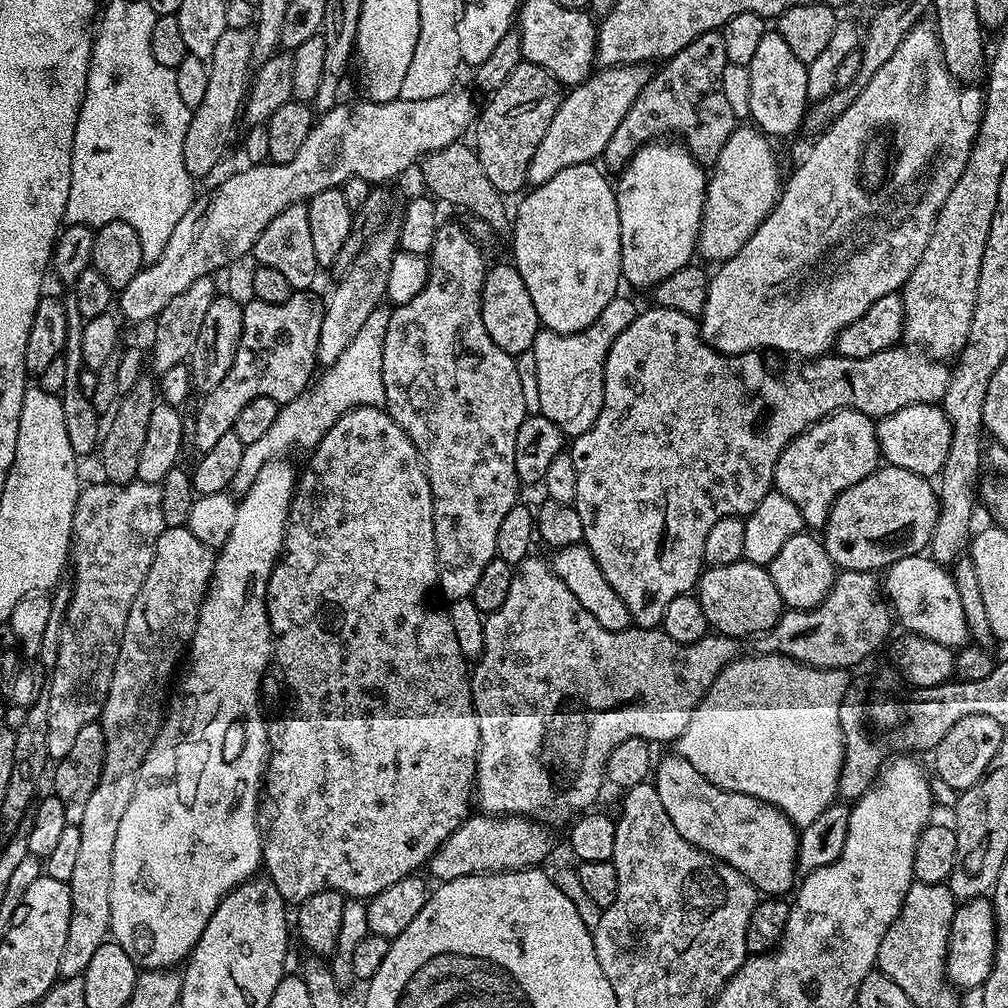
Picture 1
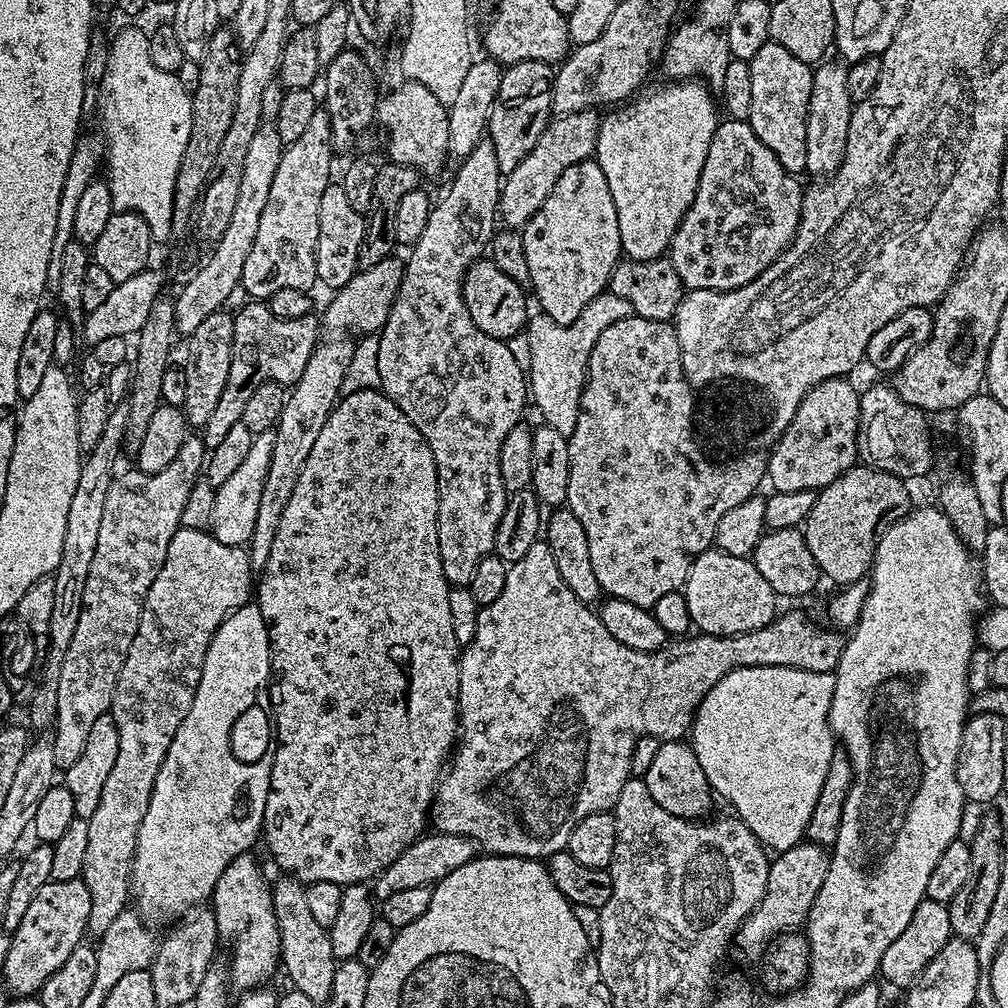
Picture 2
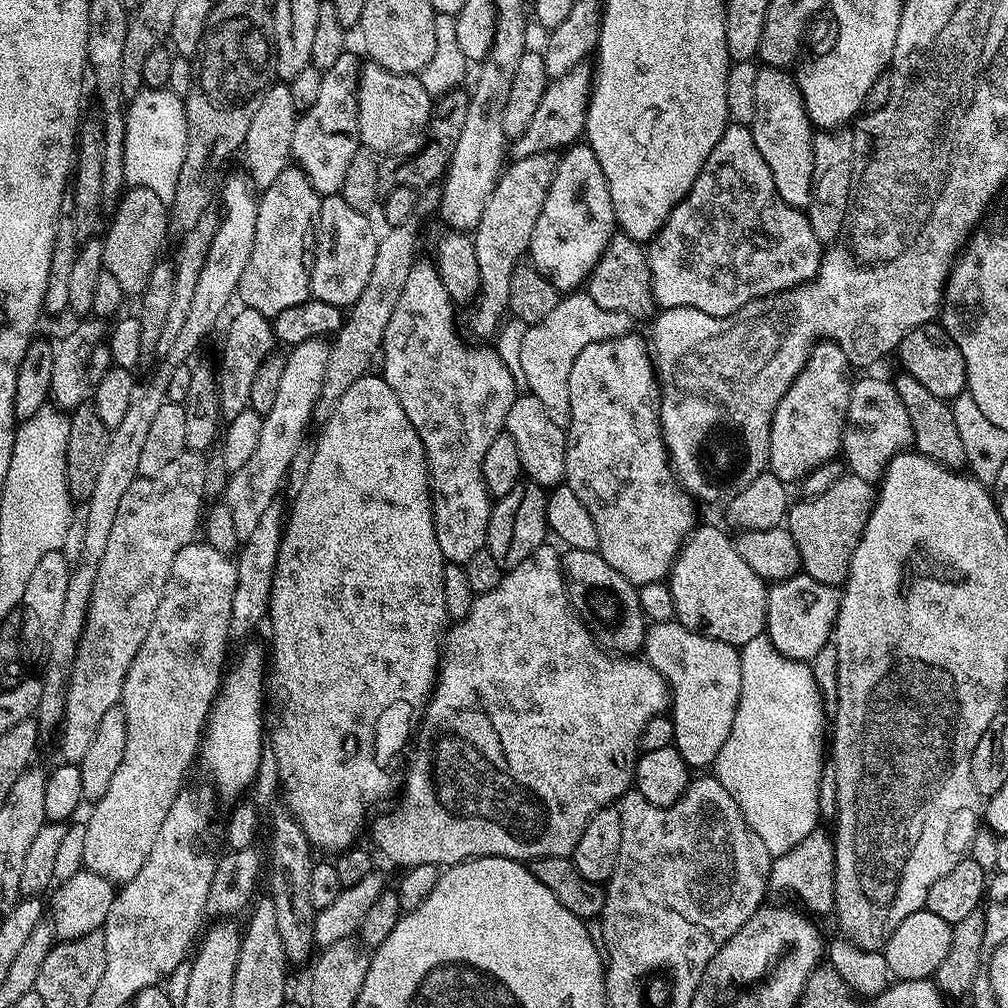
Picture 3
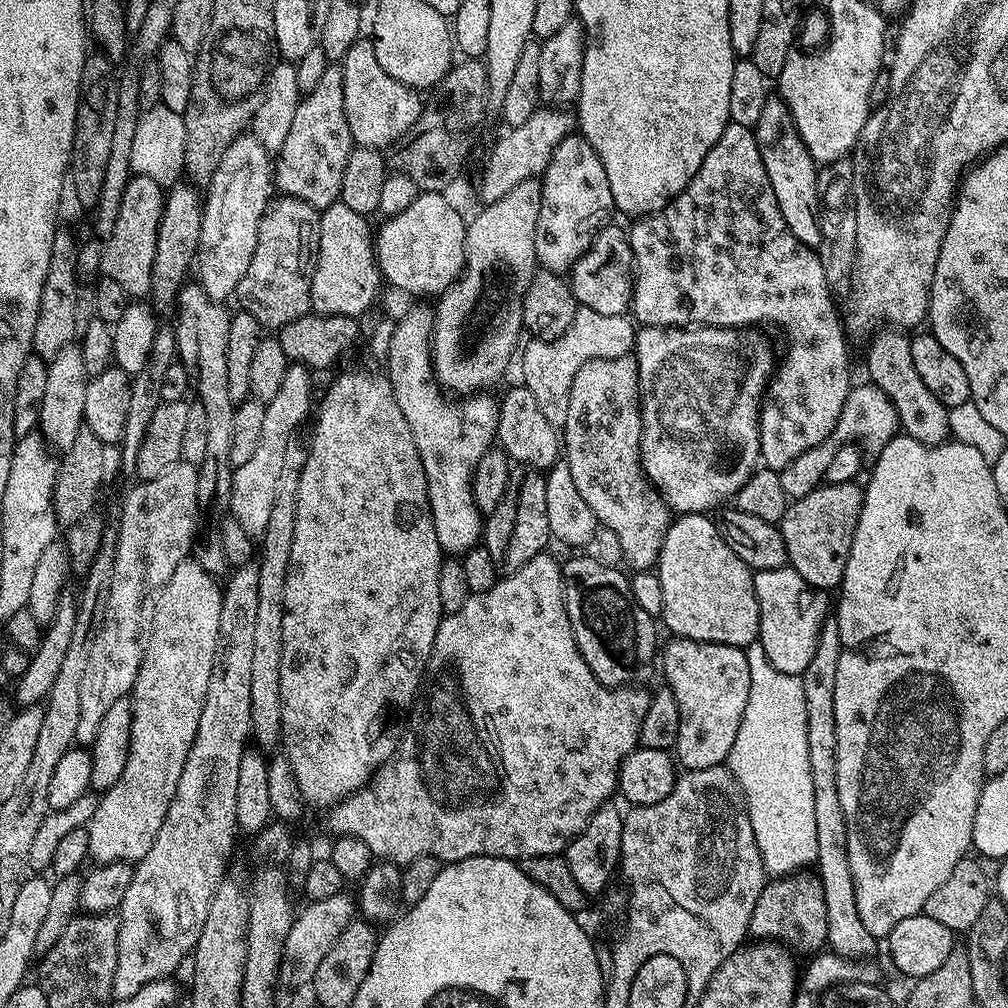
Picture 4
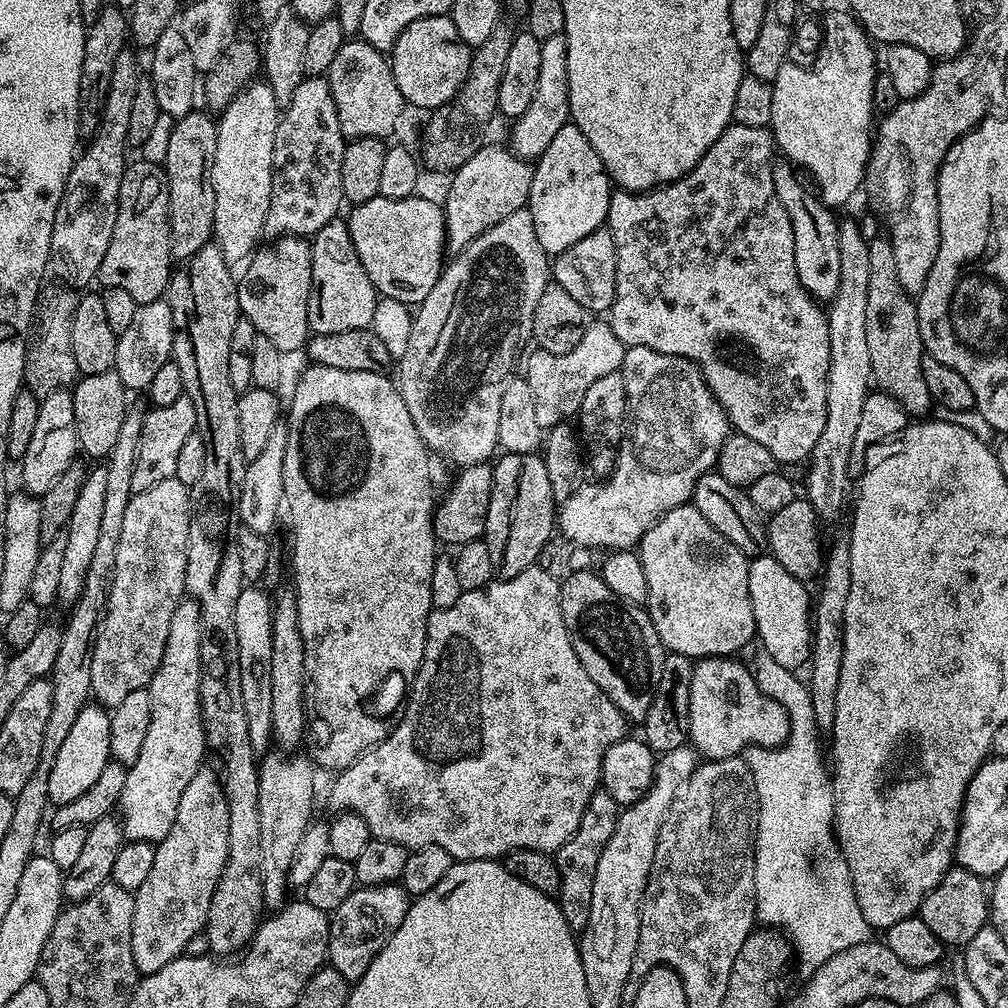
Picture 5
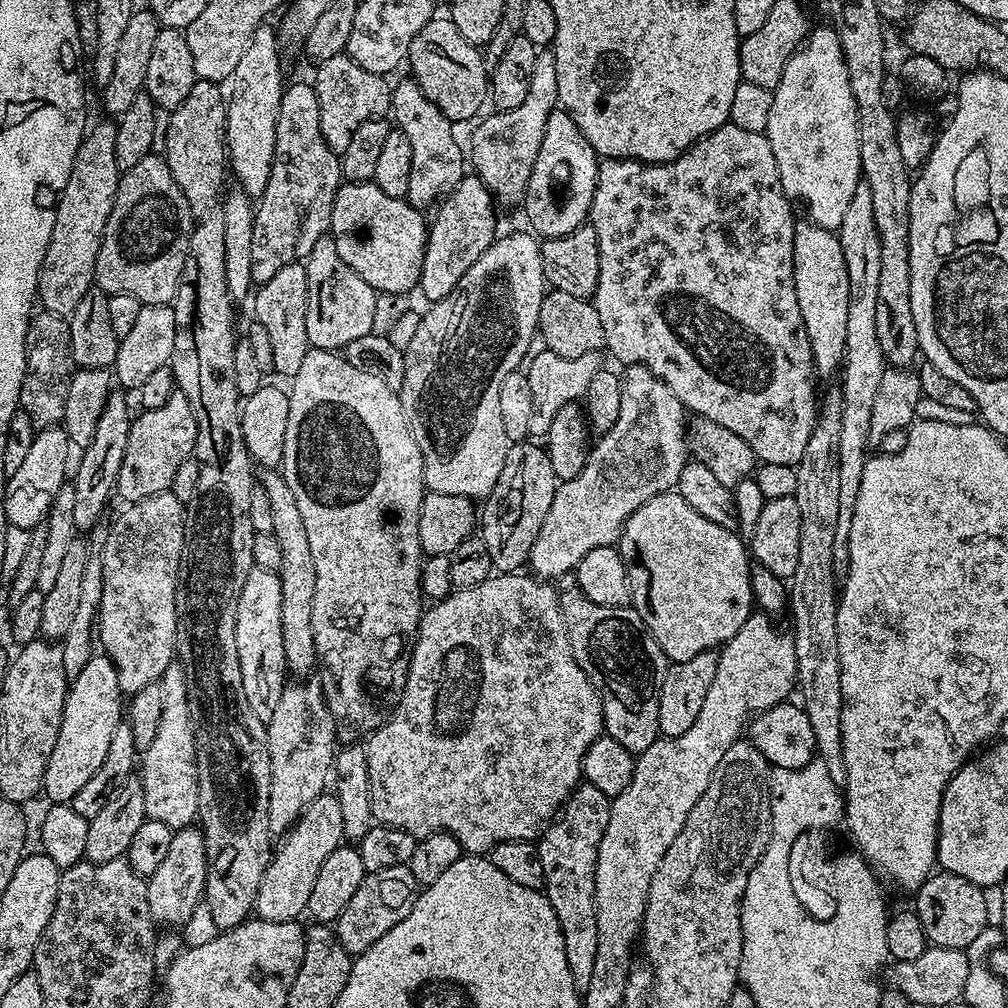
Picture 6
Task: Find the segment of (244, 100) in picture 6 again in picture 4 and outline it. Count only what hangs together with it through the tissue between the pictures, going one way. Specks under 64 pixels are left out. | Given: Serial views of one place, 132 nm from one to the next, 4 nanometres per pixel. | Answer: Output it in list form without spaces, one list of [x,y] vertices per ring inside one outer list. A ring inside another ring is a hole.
[[[242,134],[222,154],[222,162],[218,162],[218,170],[207,185],[194,276],[214,301],[224,302],[227,296],[235,297],[246,270],[250,270],[258,246],[258,226],[274,192],[273,172],[273,161],[258,137]]]

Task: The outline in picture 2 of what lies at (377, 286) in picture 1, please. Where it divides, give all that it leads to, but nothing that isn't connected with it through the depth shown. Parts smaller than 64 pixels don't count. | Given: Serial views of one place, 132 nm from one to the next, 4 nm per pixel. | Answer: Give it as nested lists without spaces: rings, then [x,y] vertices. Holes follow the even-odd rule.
[[[348,338],[321,339],[310,354],[310,362],[306,362],[306,370],[302,370],[302,378],[287,393],[282,406],[280,421],[276,423],[274,446],[270,454],[270,470],[266,470],[266,486],[262,486],[262,498],[258,502],[258,519],[254,521],[254,534],[246,545],[248,558],[253,569],[262,570],[270,558],[270,546],[274,546],[274,534],[278,534],[278,522],[282,522],[282,510],[286,510],[286,502],[290,502],[290,494],[294,494],[294,485],[298,483],[298,474],[302,474],[302,466],[306,466],[306,457],[318,439],[322,426],[326,426],[326,418],[330,418],[337,400],[341,399],[346,369],[350,366],[350,358],[354,358],[356,344]]]

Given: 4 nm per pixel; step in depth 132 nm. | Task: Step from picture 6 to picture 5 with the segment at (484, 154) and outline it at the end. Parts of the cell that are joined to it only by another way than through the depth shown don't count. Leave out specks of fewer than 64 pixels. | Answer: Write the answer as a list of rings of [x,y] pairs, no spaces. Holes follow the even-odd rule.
[[[564,35],[542,41],[542,70],[538,70],[538,90],[534,90],[534,102],[530,102],[526,114],[515,117],[510,147],[522,160],[535,162],[550,146],[554,134],[570,122],[570,94],[566,70],[566,38]]]

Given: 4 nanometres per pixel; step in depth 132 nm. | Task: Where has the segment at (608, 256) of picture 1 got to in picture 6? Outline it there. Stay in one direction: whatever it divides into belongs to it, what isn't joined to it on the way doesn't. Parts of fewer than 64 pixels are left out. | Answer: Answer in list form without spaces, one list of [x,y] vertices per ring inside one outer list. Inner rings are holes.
[[[557,110],[546,120],[546,134],[542,134],[542,146],[538,150],[538,158],[534,158],[534,170],[530,170],[530,182],[526,186],[522,211],[528,215],[527,227],[540,238],[562,238],[586,223],[592,210],[592,199],[596,189],[596,179],[600,169],[600,160],[596,151],[586,142],[582,130],[578,130],[578,122],[570,118],[570,114]]]

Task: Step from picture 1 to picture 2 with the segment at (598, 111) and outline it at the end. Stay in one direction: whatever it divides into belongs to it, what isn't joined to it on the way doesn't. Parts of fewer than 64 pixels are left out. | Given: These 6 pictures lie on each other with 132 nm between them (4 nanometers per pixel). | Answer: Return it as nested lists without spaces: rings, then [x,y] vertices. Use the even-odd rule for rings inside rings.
[[[588,109],[555,117],[546,126],[542,138],[538,138],[538,143],[534,145],[534,150],[530,150],[530,154],[522,158],[521,164],[514,166],[514,170],[503,177],[498,216],[505,229],[523,229],[524,225],[530,222],[530,218],[538,214],[538,206],[546,202],[550,190],[554,190],[554,182],[558,182],[566,166],[593,159],[601,119],[601,115],[595,109]]]

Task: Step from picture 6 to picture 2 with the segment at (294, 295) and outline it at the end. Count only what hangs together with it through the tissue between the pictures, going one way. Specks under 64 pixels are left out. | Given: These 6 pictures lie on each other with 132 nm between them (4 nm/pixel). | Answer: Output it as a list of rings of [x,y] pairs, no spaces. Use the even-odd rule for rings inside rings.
[[[318,106],[306,125],[306,131],[287,145],[280,156],[266,210],[262,210],[262,218],[258,218],[254,246],[250,246],[250,254],[246,254],[246,266],[242,266],[239,287],[245,288],[253,301],[266,302],[278,294],[278,290],[308,292],[317,287],[318,213],[322,194],[326,194],[333,179],[332,155],[329,112]]]

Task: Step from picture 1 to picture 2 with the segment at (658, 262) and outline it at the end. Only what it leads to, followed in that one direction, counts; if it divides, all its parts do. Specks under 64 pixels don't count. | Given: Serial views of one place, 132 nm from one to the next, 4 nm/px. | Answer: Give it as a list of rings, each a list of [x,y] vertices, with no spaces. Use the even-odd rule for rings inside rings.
[[[695,79],[667,83],[662,85],[661,88],[650,89],[651,87],[649,87],[647,90],[641,91],[631,102],[609,111],[612,113],[608,117],[605,115],[600,121],[594,159],[598,166],[602,166],[602,174],[606,174],[606,186],[610,186],[610,198],[614,198],[614,210],[618,214],[620,247],[623,255],[629,260],[658,260],[671,249],[674,234],[678,230],[686,210],[694,202],[694,194],[698,190],[702,166],[706,162],[706,150],[710,150],[710,138],[714,138],[714,130],[718,123],[718,115],[716,116],[716,108],[718,112],[717,101],[716,104],[712,101],[713,93],[703,83],[697,82]]]

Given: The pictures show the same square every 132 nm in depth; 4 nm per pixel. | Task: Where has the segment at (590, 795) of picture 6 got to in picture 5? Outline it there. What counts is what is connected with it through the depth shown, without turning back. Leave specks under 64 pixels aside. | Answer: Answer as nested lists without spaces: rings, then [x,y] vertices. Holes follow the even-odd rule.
[[[598,790],[586,806],[582,814],[582,822],[578,822],[578,830],[574,830],[572,837],[554,854],[560,879],[560,889],[555,899],[562,910],[562,918],[566,918],[573,933],[583,932],[586,922],[590,922],[594,870],[598,870],[598,858],[602,858],[602,850],[606,850],[606,842],[610,842],[610,834],[614,834],[614,826],[618,822],[621,811],[621,805],[616,804],[608,792]]]

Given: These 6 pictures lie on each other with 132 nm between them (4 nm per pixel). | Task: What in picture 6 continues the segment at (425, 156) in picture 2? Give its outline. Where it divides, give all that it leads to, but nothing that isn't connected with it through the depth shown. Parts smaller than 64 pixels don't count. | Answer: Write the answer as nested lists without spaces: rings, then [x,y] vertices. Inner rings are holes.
[[[347,54],[326,58],[316,69],[314,87],[318,94],[318,122],[322,126],[322,138],[330,150],[342,153],[350,143],[350,134],[362,126],[362,122],[383,117],[392,106],[392,88],[385,77],[370,70],[362,70]]]

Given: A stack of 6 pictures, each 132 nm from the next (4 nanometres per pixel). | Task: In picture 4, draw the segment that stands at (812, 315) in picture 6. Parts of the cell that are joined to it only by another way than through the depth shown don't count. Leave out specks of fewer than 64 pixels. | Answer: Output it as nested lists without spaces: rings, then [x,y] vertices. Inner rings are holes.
[[[768,99],[766,106],[762,106],[762,114],[754,131],[762,154],[762,166],[766,166],[766,178],[770,178],[770,186],[774,186],[774,198],[778,198],[778,210],[782,210],[782,218],[786,218],[790,234],[794,234],[794,238],[798,238],[798,242],[806,247],[819,249],[822,237],[818,217],[822,209],[818,191],[818,164],[806,150],[794,126],[794,118],[783,100]]]

